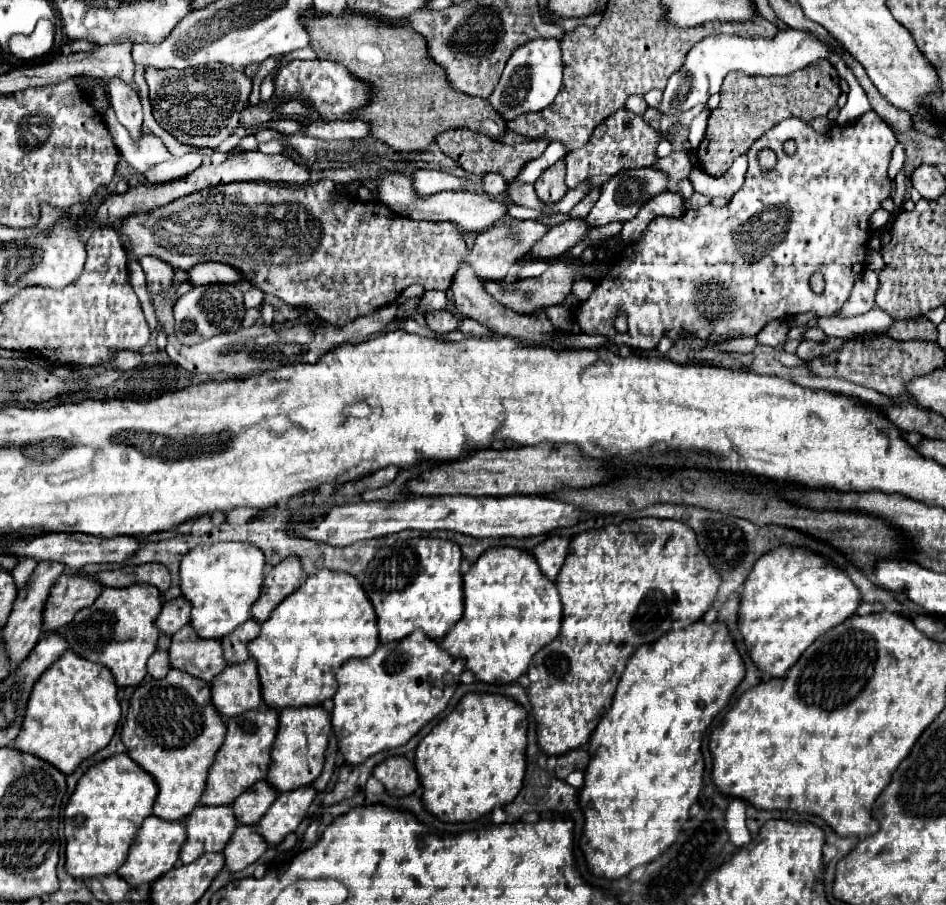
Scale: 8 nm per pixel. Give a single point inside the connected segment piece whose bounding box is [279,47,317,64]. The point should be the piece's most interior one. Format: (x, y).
(308, 53)

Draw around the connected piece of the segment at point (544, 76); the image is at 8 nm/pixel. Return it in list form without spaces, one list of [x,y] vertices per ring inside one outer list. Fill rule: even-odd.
[[[540,38],[522,44],[522,48],[516,48],[510,56],[504,74],[488,98],[490,104],[502,114],[504,120],[512,120],[526,112],[538,112],[552,104],[556,94],[562,86],[562,50],[560,40],[556,38]]]

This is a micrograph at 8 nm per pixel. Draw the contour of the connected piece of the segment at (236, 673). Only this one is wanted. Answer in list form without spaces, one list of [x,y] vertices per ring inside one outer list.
[[[254,658],[228,666],[210,684],[212,704],[224,718],[264,706],[262,686],[258,684],[258,664],[254,664]]]

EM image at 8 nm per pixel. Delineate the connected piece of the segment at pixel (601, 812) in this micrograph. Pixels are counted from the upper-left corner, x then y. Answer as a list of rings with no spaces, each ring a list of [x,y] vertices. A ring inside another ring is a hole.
[[[698,620],[698,622],[690,624],[688,628],[670,630],[664,636],[660,636],[656,642],[652,642],[648,646],[642,646],[642,648],[638,648],[638,652],[634,652],[634,656],[626,664],[626,670],[624,670],[622,680],[618,684],[618,690],[614,694],[612,706],[606,712],[606,716],[600,720],[600,724],[596,726],[596,730],[594,730],[594,734],[590,738],[590,746],[588,746],[590,762],[588,762],[588,768],[586,768],[586,782],[584,782],[584,788],[580,792],[580,804],[582,804],[582,810],[586,814],[586,824],[584,824],[584,838],[586,840],[584,840],[582,850],[586,854],[586,860],[588,860],[588,866],[590,866],[592,874],[606,876],[606,878],[622,878],[622,876],[630,874],[630,870],[652,862],[660,852],[664,852],[670,844],[674,844],[674,840],[678,838],[684,822],[690,818],[690,814],[688,814],[690,806],[698,800],[698,794],[700,794],[700,790],[704,786],[702,738],[704,738],[708,726],[712,724],[714,716],[722,708],[726,708],[730,696],[734,694],[736,686],[742,682],[744,676],[746,676],[746,666],[744,666],[744,660],[742,660],[736,644],[734,644],[734,640],[730,636],[730,630],[728,630],[726,622],[706,624],[704,620]]]

